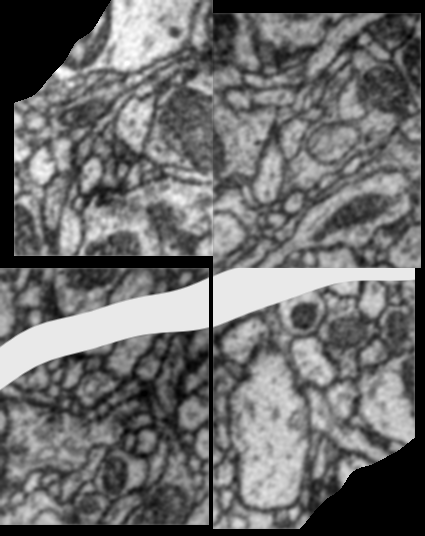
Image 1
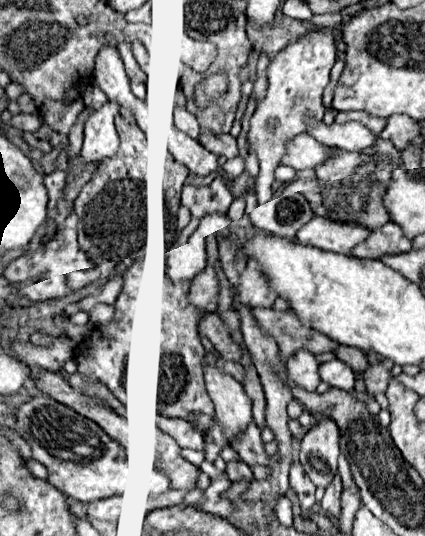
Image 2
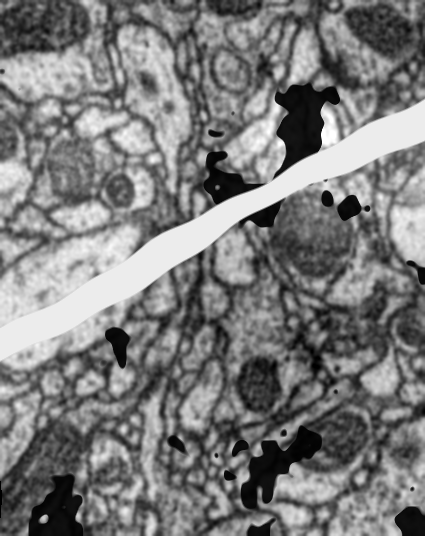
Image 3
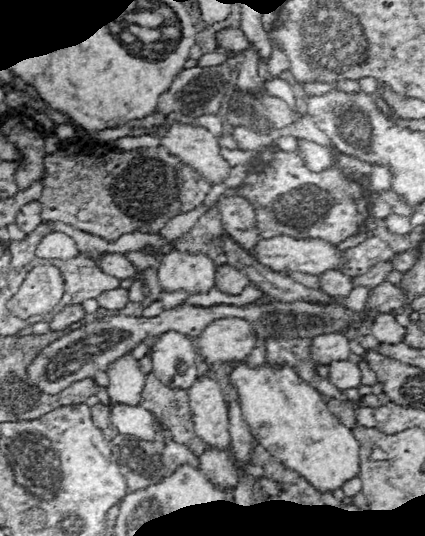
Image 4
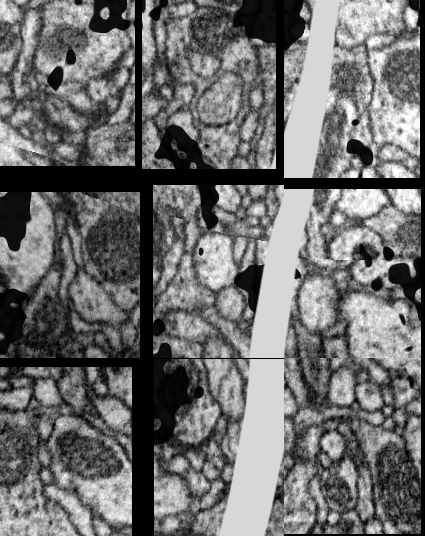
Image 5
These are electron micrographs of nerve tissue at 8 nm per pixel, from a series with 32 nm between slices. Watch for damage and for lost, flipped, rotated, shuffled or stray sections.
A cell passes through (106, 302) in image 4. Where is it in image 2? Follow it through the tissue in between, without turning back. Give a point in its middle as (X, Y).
(224, 144)

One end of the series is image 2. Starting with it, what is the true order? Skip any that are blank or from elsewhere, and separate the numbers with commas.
2, 3, 1, 5, 4

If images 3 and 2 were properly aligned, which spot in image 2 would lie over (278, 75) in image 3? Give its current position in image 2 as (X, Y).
(139, 91)

